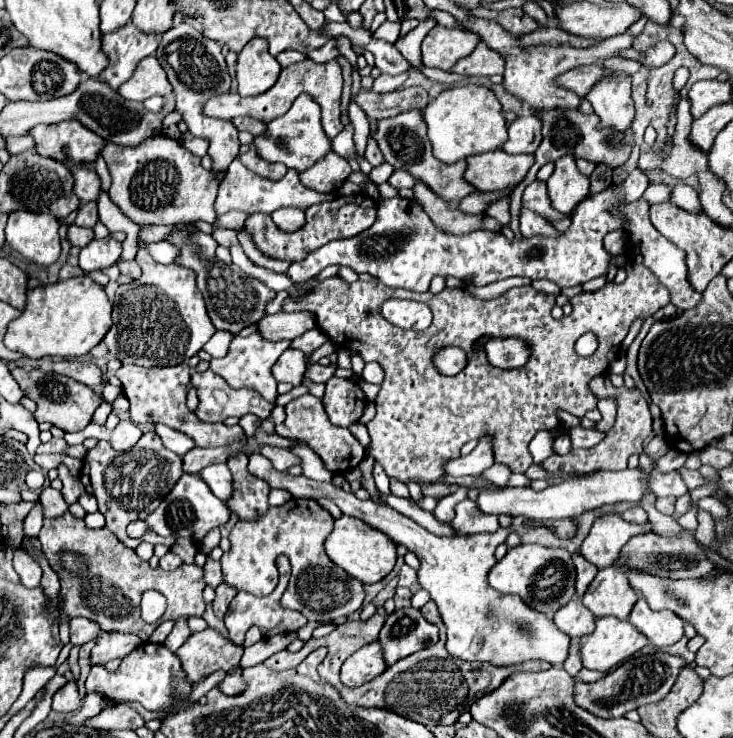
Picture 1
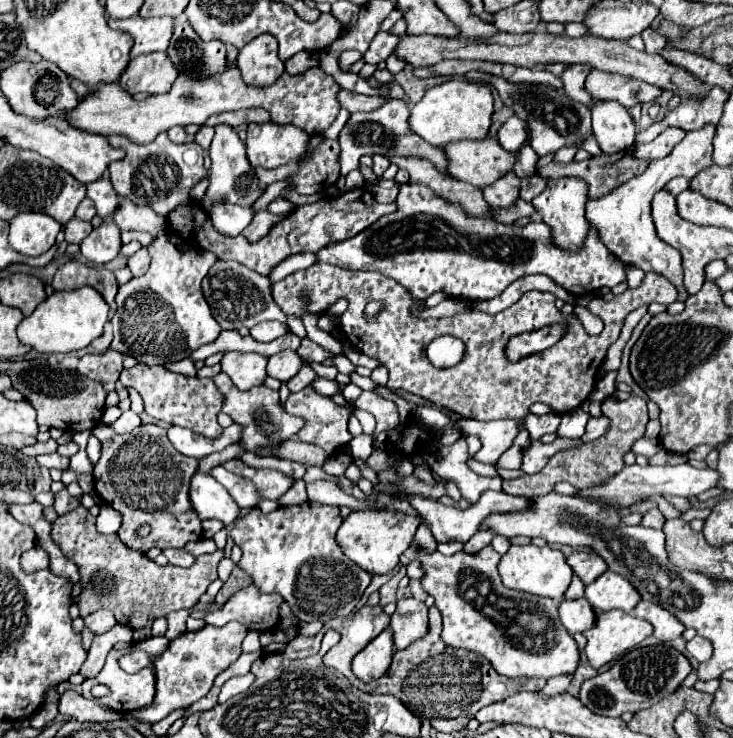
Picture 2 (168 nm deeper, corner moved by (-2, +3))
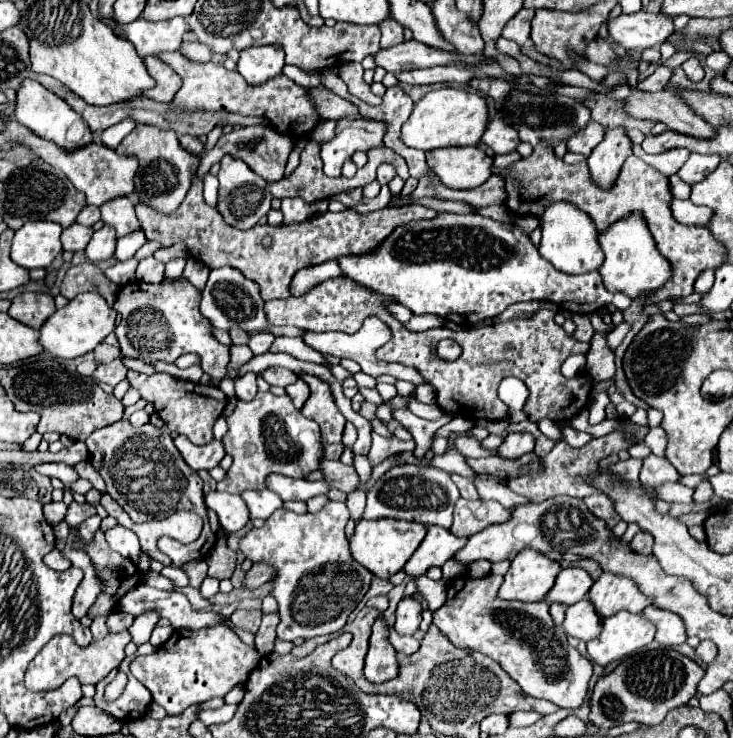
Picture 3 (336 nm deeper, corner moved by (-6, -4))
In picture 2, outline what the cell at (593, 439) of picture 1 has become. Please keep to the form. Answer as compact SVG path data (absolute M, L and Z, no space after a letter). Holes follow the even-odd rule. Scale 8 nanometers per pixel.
M556 438L554 442L550 444L542 444L540 440L532 440L530 442L530 448L524 452L524 458L522 458L522 466L520 470L524 474L536 474L540 472L546 462L558 452L558 450L564 450L564 448L572 448L572 446L578 446L582 444L580 440L570 440L570 438Z

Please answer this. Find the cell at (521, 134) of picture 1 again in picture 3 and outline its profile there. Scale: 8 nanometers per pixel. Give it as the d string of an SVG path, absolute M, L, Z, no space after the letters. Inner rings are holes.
M494 119L488 123L482 143L486 143L494 153L512 153L512 151L516 151L520 139L518 139L518 133L514 127L506 125L504 121Z

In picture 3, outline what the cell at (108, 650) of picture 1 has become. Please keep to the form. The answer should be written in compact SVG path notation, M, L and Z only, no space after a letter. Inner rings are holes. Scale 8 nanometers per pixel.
M128 631L124 633L110 633L100 641L90 643L88 647L80 649L72 637L68 635L56 635L32 661L26 673L26 685L30 691L50 691L60 687L68 677L78 677L80 683L100 683L112 669L118 667L118 663L124 659L124 647L130 643Z

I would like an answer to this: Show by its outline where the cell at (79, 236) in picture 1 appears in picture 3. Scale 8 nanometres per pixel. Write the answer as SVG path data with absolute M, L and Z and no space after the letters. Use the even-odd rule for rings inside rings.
M74 223L74 225L66 227L62 231L62 247L64 247L64 251L86 249L88 241L92 239L92 233L94 233L92 227L84 227L80 223Z

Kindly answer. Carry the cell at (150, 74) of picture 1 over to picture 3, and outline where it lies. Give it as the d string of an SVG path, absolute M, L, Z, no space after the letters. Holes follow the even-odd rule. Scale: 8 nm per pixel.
M146 57L144 63L148 73L156 81L156 85L144 91L144 95L158 103L170 103L176 91L180 89L180 75L170 65L166 65L160 57Z

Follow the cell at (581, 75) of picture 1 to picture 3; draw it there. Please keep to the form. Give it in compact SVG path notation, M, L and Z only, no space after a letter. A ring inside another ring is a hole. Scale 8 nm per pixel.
M632 89L632 93L624 99L624 111L636 119L654 119L666 123L668 129L686 133L692 137L712 137L714 127L708 125L702 117L692 113L678 95L670 89L662 91L640 91Z

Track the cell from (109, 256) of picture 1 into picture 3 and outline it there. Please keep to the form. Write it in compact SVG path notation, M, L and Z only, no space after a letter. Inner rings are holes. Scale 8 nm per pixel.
M104 225L90 239L90 243L86 247L86 257L92 263L102 263L102 261L112 259L114 251L116 251L116 231L112 227Z

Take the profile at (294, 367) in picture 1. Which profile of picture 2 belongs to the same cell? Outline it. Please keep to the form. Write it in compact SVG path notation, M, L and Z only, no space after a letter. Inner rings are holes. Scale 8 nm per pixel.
M284 350L268 358L266 372L268 376L278 378L280 382L288 382L292 376L298 374L300 368L302 368L302 358L292 350Z

